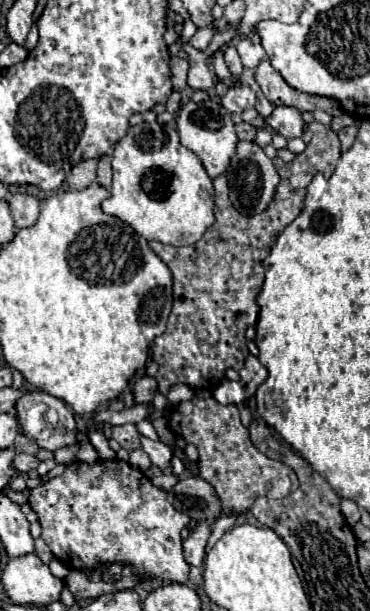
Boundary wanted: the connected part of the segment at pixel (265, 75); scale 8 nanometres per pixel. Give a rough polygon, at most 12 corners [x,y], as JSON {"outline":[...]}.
{"outline":[[264,59],[256,83],[272,105],[342,115],[336,101],[292,89]]}

